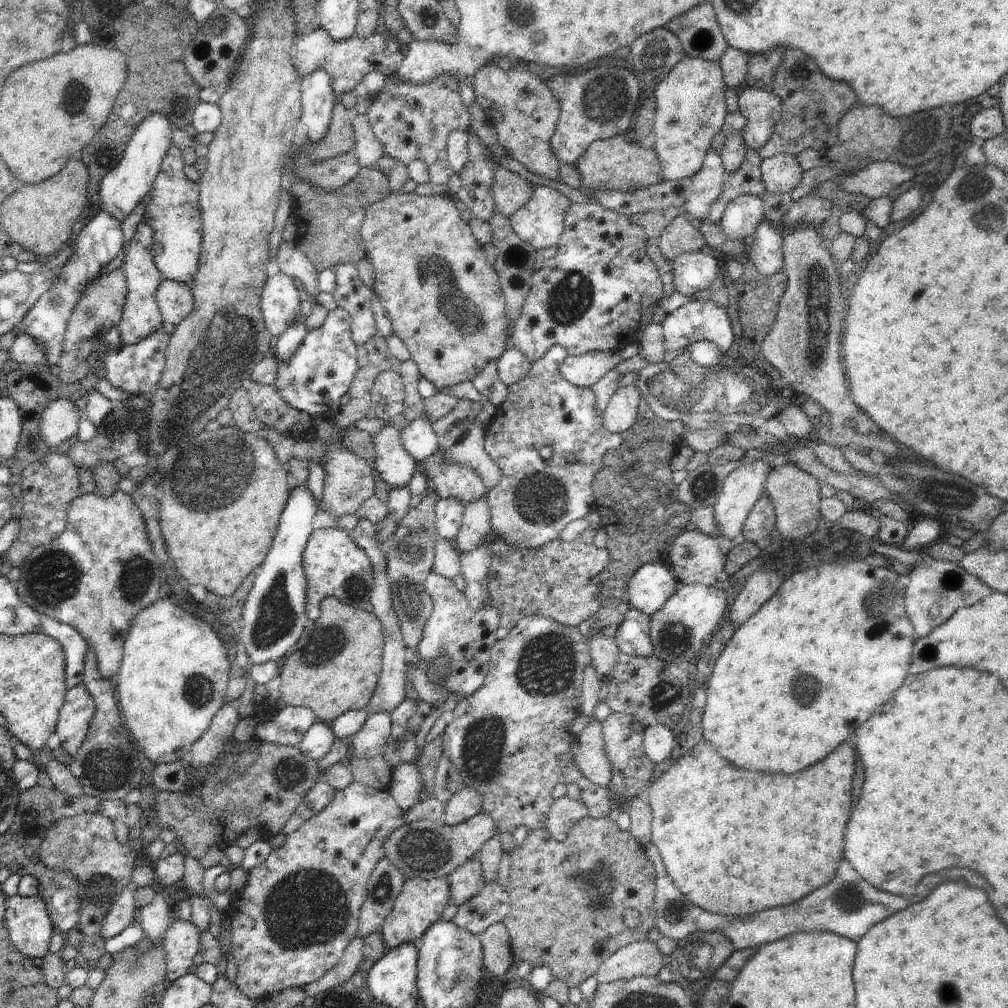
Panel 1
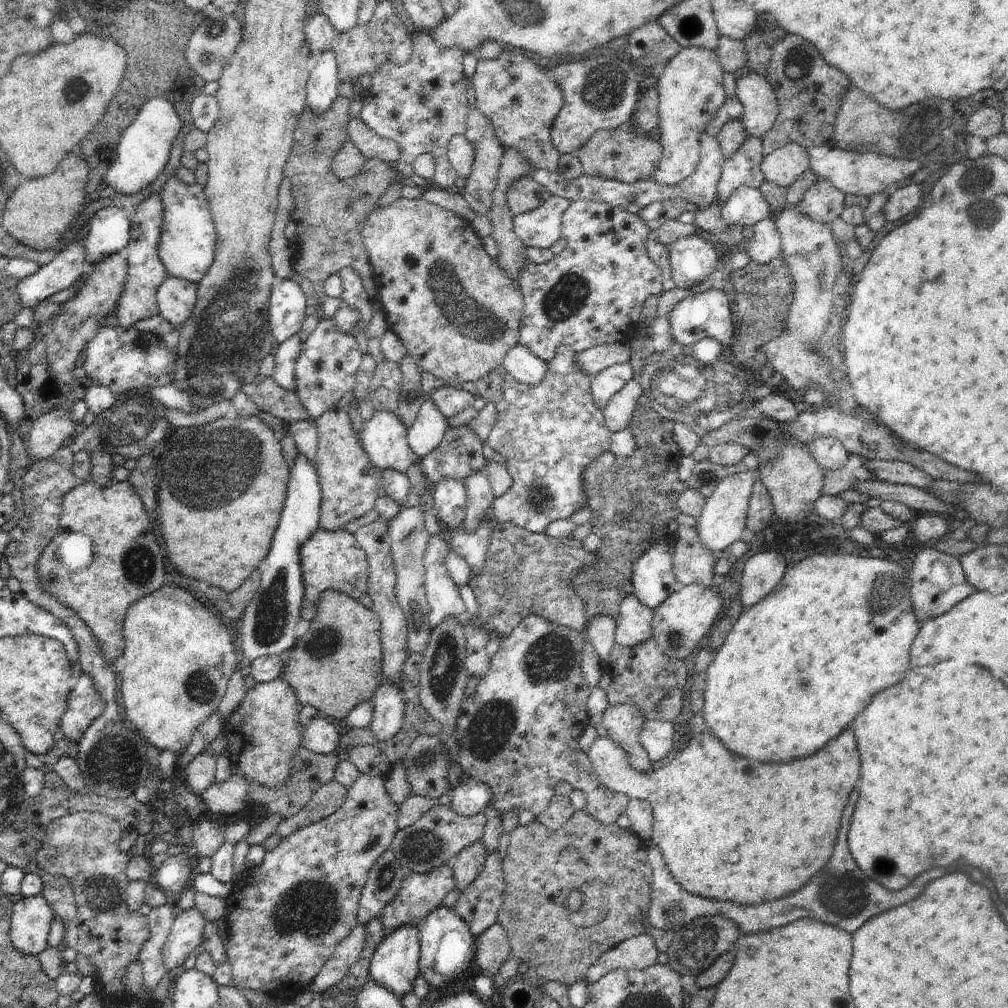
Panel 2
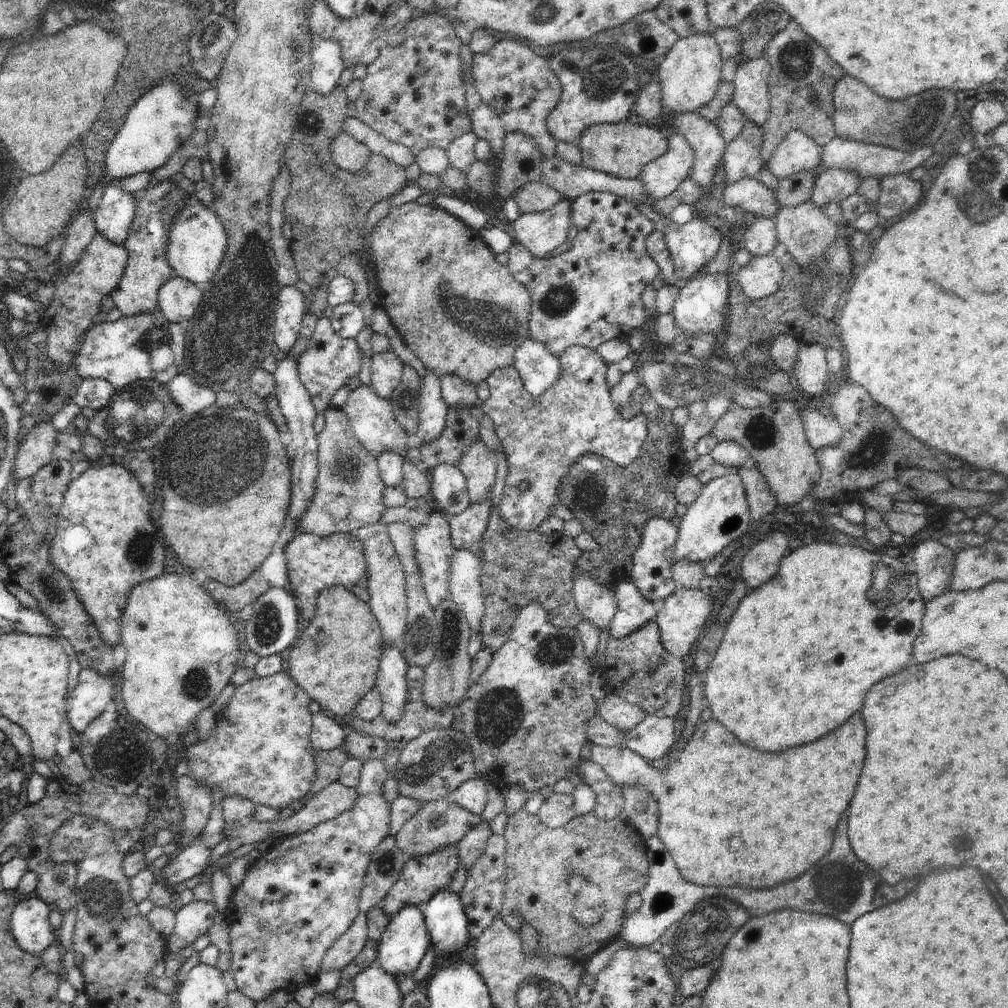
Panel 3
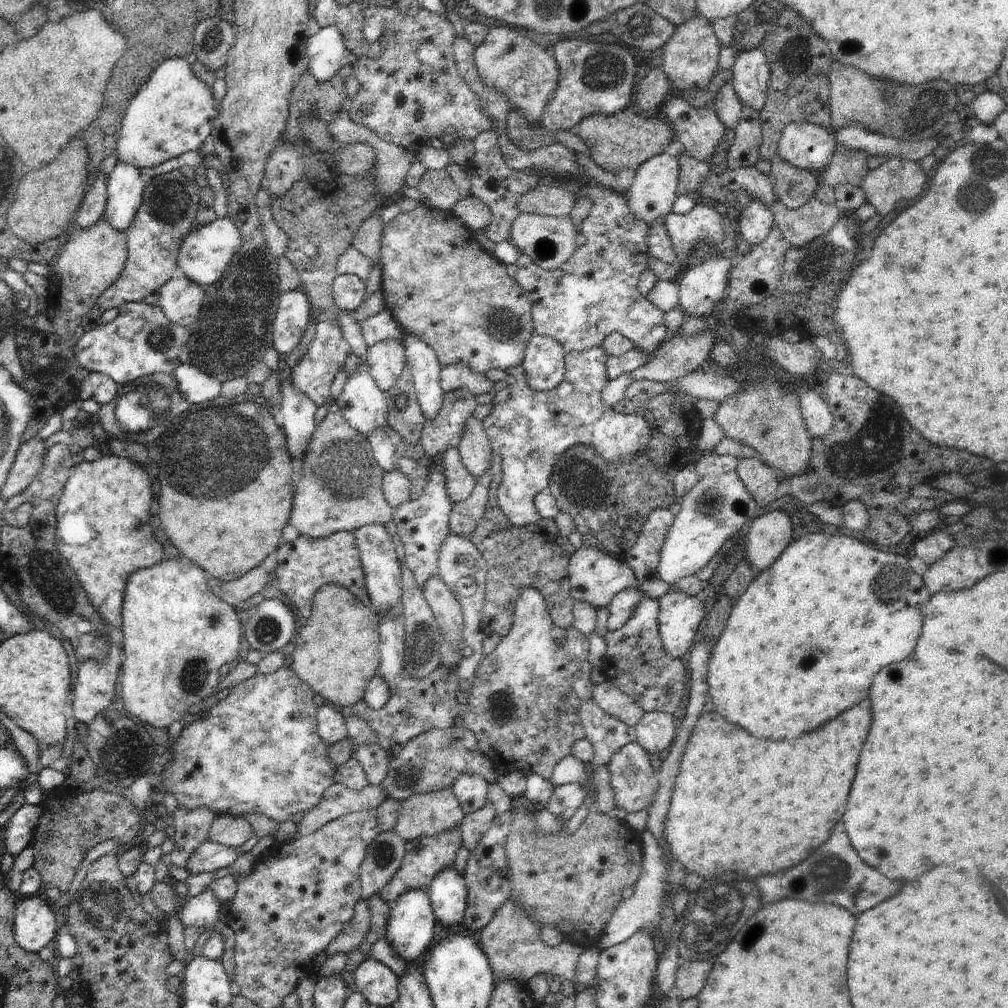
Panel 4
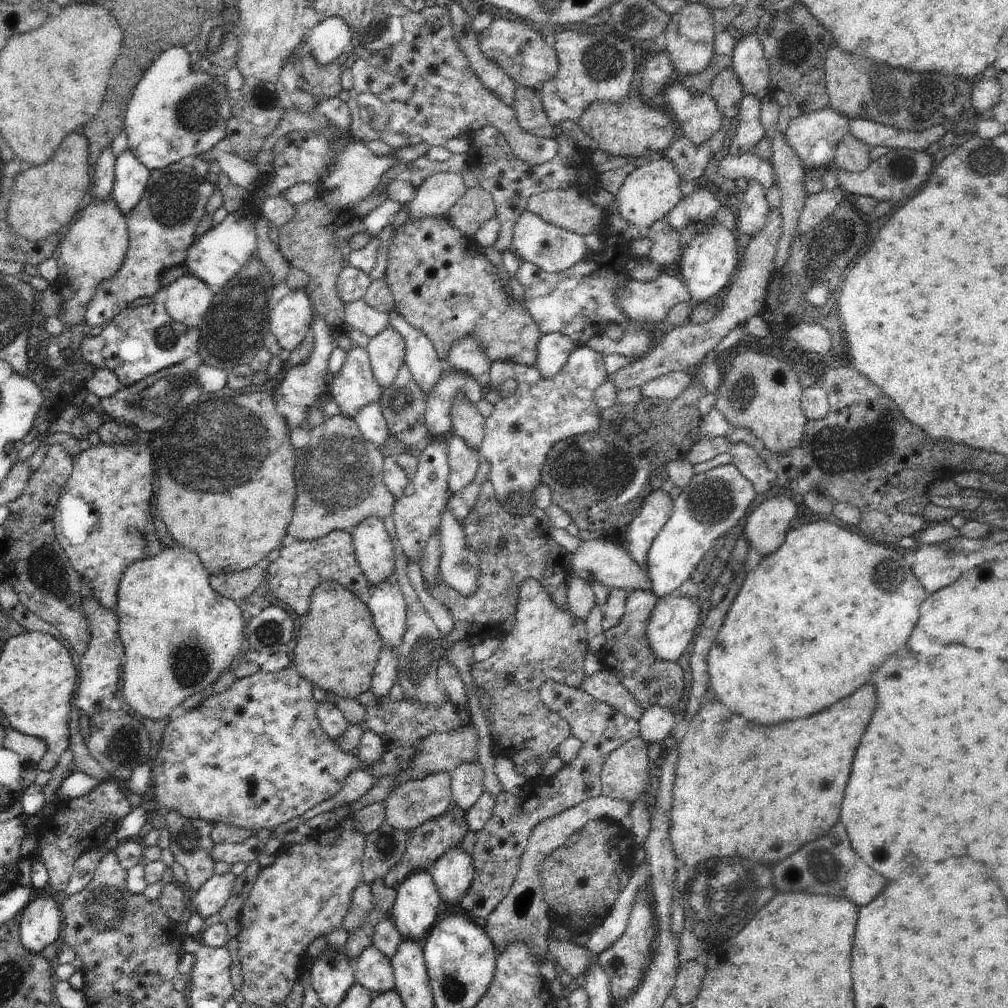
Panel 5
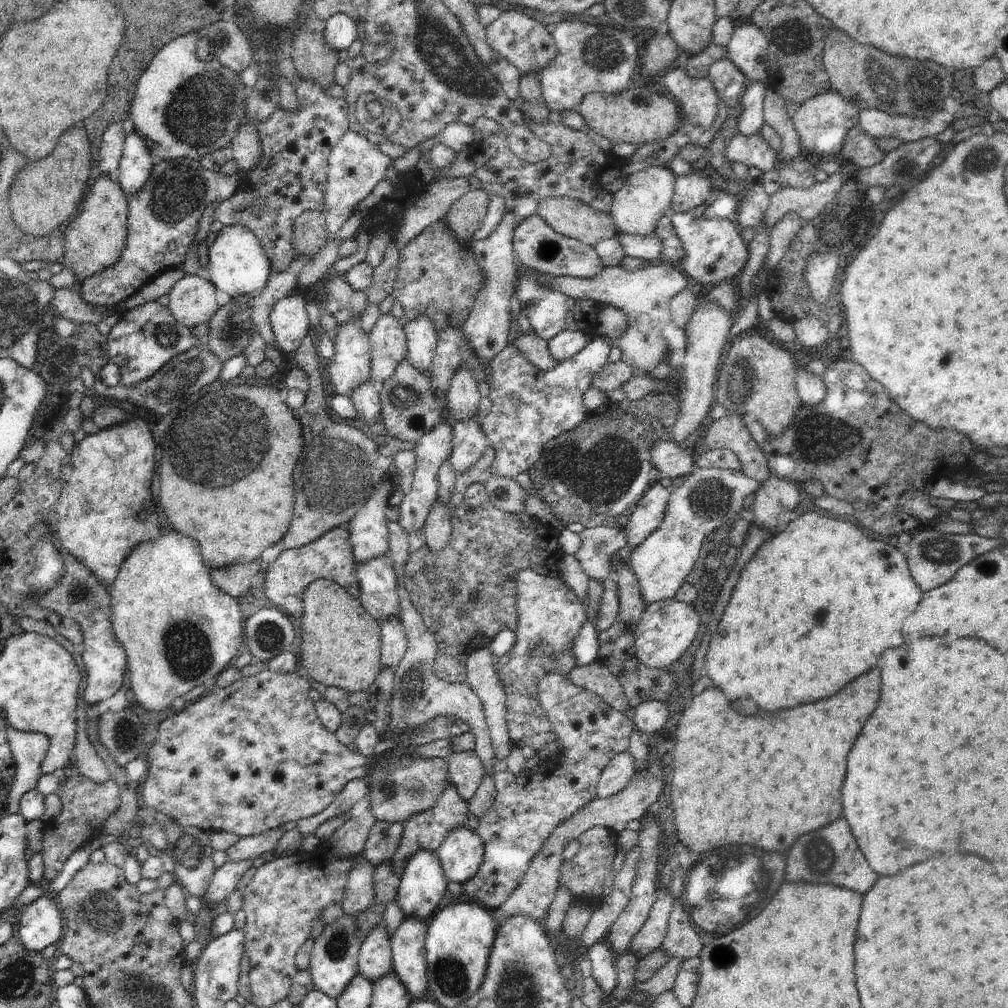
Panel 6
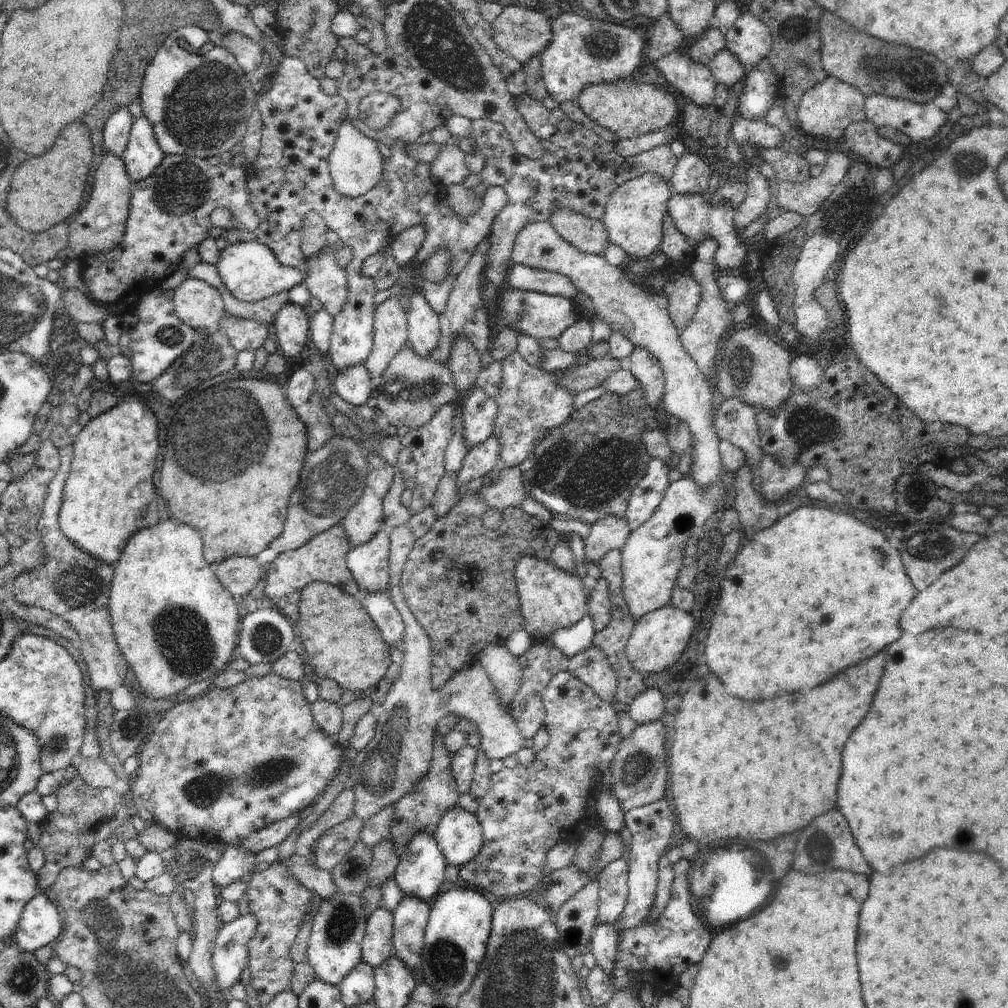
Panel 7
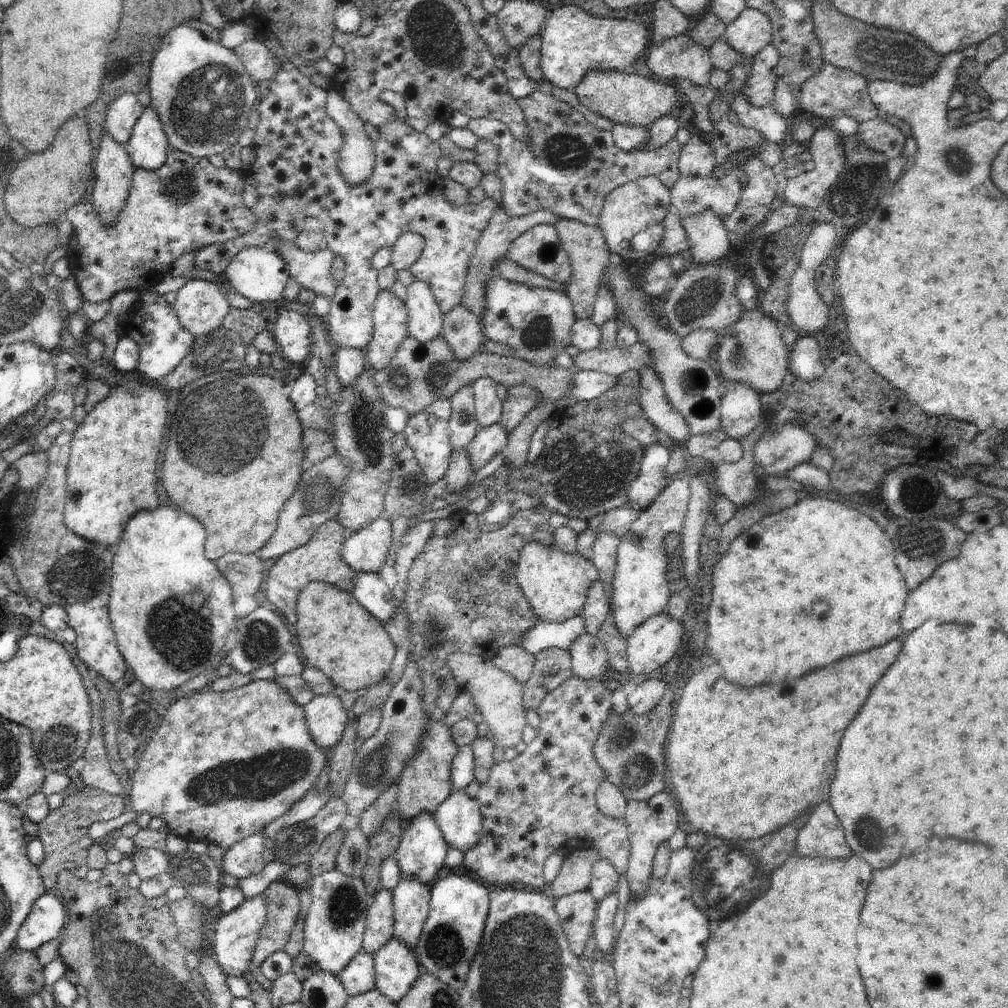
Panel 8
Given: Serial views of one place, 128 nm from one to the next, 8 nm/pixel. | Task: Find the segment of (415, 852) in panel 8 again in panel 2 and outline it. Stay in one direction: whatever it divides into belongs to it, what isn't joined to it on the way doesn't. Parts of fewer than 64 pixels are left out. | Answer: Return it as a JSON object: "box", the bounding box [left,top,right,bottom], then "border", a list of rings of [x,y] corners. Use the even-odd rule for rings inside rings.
{"box":[369,926,420,1000],"border":[[[402,926],[394,934],[384,937],[384,942],[378,946],[369,966],[369,981],[371,984],[384,986],[386,990],[394,992],[400,1000],[410,994],[414,988],[414,982],[419,975],[420,960],[420,935],[419,928],[414,926]]]}

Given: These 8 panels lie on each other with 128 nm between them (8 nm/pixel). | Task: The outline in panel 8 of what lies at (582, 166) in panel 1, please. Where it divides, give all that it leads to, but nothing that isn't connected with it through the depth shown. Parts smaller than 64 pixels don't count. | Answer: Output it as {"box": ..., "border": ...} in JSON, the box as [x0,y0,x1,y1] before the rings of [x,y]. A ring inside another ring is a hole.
{"box":[573,71,676,128],"border":[[[631,71],[620,72],[588,72],[582,82],[573,91],[580,99],[580,102],[594,112],[600,114],[614,124],[626,126],[644,126],[649,128],[656,120],[664,118],[667,114],[675,113],[676,87],[664,84],[664,81],[654,80],[654,78],[643,77]]]}

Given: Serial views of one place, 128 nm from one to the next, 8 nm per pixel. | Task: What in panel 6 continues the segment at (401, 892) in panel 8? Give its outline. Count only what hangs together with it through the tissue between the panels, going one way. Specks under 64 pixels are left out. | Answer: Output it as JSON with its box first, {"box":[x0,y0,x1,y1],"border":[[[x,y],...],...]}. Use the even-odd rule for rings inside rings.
{"box":[391,918,430,1000],"border":[[[405,918],[391,938],[393,971],[413,1000],[430,997],[425,938],[428,923]]]}

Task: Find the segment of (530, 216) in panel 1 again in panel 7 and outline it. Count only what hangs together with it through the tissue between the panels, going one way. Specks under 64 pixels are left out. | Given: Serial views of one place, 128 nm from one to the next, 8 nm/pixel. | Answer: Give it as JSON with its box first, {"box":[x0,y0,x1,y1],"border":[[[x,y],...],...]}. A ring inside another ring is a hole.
{"box":[511,220,721,490],"border":[[[547,220],[526,224],[520,230],[514,241],[511,265],[526,265],[568,276],[576,288],[590,296],[594,313],[610,326],[611,332],[620,332],[633,342],[633,346],[642,346],[656,356],[665,378],[664,396],[660,404],[672,416],[684,420],[692,432],[693,463],[688,474],[694,478],[700,490],[712,486],[721,472],[721,440],[716,436],[715,415],[712,414],[712,400],[717,398],[716,392],[713,383],[700,374],[696,362],[686,354],[680,342],[680,330],[674,328],[664,302],[638,286],[631,277],[624,276],[623,266],[610,265],[604,254],[582,252],[566,242]]]}

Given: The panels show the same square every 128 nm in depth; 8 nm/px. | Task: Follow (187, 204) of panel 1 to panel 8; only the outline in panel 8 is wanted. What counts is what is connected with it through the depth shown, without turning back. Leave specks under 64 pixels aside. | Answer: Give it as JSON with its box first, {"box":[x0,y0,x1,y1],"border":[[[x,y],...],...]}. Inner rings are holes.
{"box":[223,245,292,304],"border":[[[258,245],[242,248],[232,258],[232,262],[226,267],[223,275],[230,281],[230,286],[233,286],[240,296],[244,296],[252,302],[264,304],[279,301],[283,296],[286,284],[288,284],[288,278],[292,278],[286,261],[278,253],[269,247]]]}

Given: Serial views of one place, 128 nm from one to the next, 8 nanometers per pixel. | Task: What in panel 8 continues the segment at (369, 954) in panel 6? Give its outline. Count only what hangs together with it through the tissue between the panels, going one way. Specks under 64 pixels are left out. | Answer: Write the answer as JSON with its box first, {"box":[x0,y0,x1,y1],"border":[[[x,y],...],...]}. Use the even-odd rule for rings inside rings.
{"box":[362,888,394,956],"border":[[[381,888],[374,896],[368,911],[365,932],[363,934],[362,951],[374,956],[382,950],[394,932],[393,892]]]}

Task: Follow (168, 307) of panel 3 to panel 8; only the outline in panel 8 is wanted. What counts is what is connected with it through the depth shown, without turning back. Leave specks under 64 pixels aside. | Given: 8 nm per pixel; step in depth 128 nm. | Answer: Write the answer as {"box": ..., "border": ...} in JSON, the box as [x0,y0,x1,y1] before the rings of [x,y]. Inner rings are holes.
{"box":[172,279,231,338],"border":[[[192,279],[181,286],[172,305],[180,324],[196,338],[222,326],[231,307],[222,291],[204,279]]]}

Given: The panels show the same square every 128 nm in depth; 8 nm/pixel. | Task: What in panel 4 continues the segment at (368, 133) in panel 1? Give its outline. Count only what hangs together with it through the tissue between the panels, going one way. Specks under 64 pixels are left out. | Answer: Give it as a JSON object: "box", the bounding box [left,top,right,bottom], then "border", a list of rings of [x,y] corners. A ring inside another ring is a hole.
{"box":[327,115,417,200],"border":[[[348,115],[339,116],[336,120],[332,120],[327,127],[332,136],[332,144],[334,141],[337,144],[342,144],[342,146],[344,146],[344,144],[368,143],[375,148],[377,158],[376,166],[378,166],[378,174],[376,174],[376,194],[386,196],[385,200],[387,200],[396,192],[402,190],[406,185],[405,178],[408,171],[412,163],[417,160],[415,151],[398,146],[393,142],[382,140],[374,130],[370,130],[368,126],[360,124],[360,122],[354,122]]]}

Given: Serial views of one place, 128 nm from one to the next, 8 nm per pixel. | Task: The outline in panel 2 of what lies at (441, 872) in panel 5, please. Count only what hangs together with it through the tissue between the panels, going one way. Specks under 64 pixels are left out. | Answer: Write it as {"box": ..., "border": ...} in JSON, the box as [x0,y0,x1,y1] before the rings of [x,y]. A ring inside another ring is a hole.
{"box":[419,906,476,989],"border":[[[440,906],[424,920],[419,928],[420,960],[419,975],[423,976],[429,988],[446,989],[448,983],[462,977],[472,966],[473,949],[476,948],[476,937],[470,928],[451,907]]]}

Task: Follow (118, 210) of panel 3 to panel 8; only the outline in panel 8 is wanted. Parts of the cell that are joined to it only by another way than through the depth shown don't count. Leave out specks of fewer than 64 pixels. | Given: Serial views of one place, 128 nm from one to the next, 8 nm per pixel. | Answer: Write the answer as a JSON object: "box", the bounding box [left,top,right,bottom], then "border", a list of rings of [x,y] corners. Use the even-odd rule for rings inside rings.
{"box":[126,106,171,172],"border":[[[147,106],[136,120],[126,149],[134,168],[154,172],[164,164],[171,149],[162,122],[152,106]]]}

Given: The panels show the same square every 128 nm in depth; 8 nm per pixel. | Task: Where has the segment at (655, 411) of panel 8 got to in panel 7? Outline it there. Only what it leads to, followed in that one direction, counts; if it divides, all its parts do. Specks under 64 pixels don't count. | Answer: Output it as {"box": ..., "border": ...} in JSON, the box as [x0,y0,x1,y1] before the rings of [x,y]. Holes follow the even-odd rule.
{"box":[626,346,665,408],"border":[[[633,346],[626,363],[634,378],[640,382],[639,388],[644,390],[644,402],[650,408],[657,408],[663,400],[665,378],[656,356],[642,346]]]}

